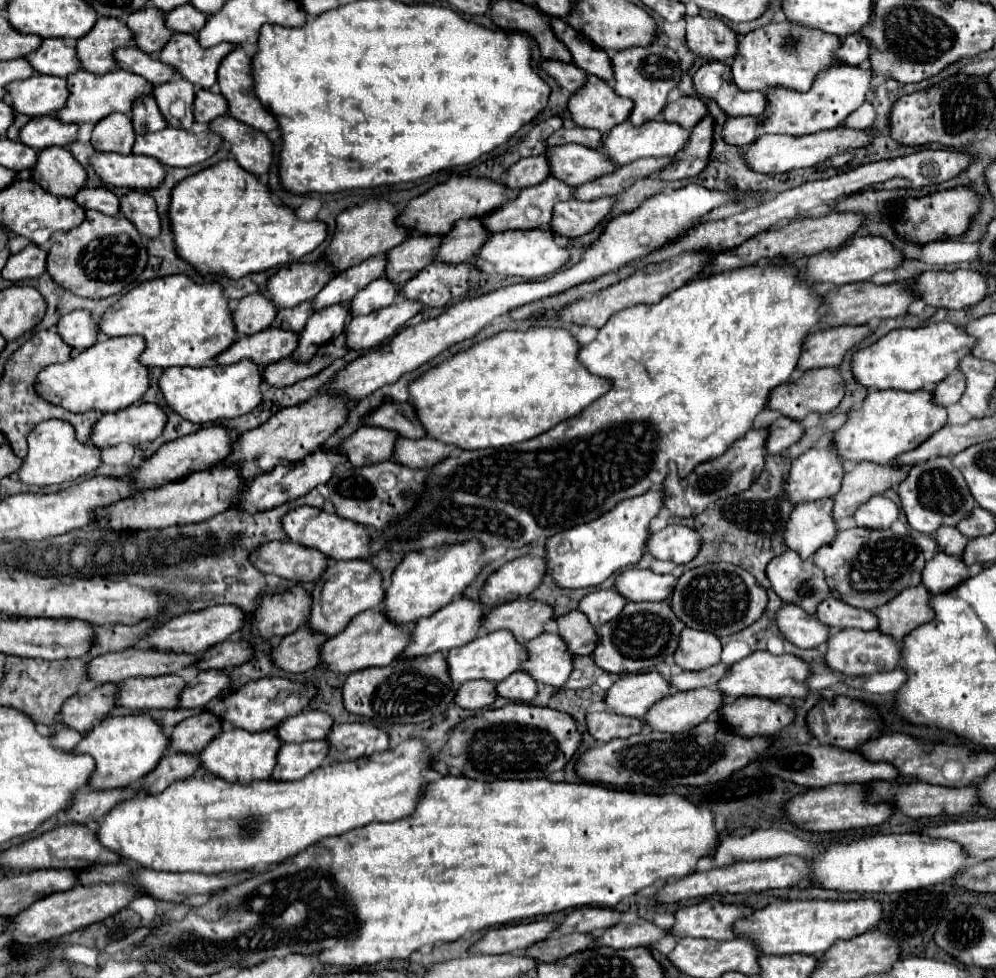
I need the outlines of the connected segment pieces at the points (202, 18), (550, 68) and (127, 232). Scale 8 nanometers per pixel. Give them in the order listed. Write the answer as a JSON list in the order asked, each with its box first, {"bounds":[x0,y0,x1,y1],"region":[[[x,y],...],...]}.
[{"bounds":[167,4,207,32],"region":[[[183,4],[167,14],[167,26],[175,32],[199,32],[203,28],[203,22],[207,22],[207,16],[191,4]]]},{"bounds":[541,60,587,92],"region":[[[543,60],[541,68],[553,76],[561,88],[569,90],[569,92],[577,92],[583,88],[583,84],[587,82],[587,74],[583,70],[579,70],[579,66],[575,64],[565,64],[559,60]]]},{"bounds":[47,210,147,298],"region":[[[87,210],[81,226],[69,232],[55,232],[47,258],[47,272],[51,278],[83,298],[107,298],[119,294],[135,282],[147,266],[147,248],[141,234],[123,216],[105,216],[97,210]]]}]

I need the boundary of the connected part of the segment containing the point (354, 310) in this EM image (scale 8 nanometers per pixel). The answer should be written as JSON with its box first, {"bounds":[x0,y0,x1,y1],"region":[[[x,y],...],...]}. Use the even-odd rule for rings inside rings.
{"bounds":[351,278,399,316],"region":[[[377,278],[351,300],[351,314],[359,316],[359,314],[369,314],[373,310],[391,306],[395,304],[397,296],[399,296],[399,286],[387,282],[387,278]]]}

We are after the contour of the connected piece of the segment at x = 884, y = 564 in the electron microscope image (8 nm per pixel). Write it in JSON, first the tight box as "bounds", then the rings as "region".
{"bounds":[813,528,925,610],"region":[[[851,528],[841,530],[835,540],[813,554],[815,564],[825,572],[825,582],[835,598],[855,608],[873,610],[893,600],[901,590],[921,582],[925,558],[911,536],[895,536],[891,530]]]}

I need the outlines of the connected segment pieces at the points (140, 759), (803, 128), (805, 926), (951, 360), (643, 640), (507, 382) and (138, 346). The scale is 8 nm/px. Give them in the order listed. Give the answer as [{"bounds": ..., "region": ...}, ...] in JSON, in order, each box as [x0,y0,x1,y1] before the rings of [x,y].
[{"bounds":[73,716,169,790],"region":[[[109,716],[89,730],[77,744],[73,754],[91,754],[95,758],[95,770],[89,778],[89,786],[95,790],[115,790],[141,782],[163,756],[169,746],[169,738],[163,734],[159,724],[149,716]]]},{"bounds":[763,64,873,136],"region":[[[841,64],[841,66],[831,66],[827,72],[821,72],[809,92],[771,88],[767,92],[771,114],[763,120],[763,128],[765,132],[771,132],[771,134],[791,134],[791,136],[815,134],[821,130],[835,128],[867,100],[869,92],[873,92],[871,78],[873,78],[873,72],[869,68]]]},{"bounds":[735,898,883,954],"region":[[[877,898],[857,900],[783,900],[755,910],[735,930],[751,938],[763,954],[825,954],[837,940],[851,940],[869,932],[883,918],[883,904]]]},{"bounds":[851,322,975,390],"region":[[[937,322],[921,328],[901,328],[891,330],[891,334],[885,334],[879,338],[873,346],[859,348],[851,358],[851,370],[855,380],[871,390],[927,390],[935,384],[939,384],[949,372],[953,372],[959,364],[959,360],[971,352],[975,338],[969,334],[963,334],[965,330],[949,324],[949,322]]]},{"bounds":[593,602,685,676],"region":[[[629,602],[613,622],[597,628],[599,642],[593,660],[601,670],[619,676],[655,668],[667,656],[673,656],[683,628],[685,624],[673,614],[669,602]]]},{"bounds":[409,326,609,450],"region":[[[543,326],[529,330],[505,330],[473,344],[467,350],[451,354],[447,360],[415,378],[409,384],[409,398],[429,438],[453,444],[461,450],[517,444],[551,430],[555,424],[571,416],[577,416],[609,390],[609,384],[603,378],[589,374],[577,362],[577,350],[577,340],[563,328]]]},{"bounds":[37,338,149,412],"region":[[[105,338],[65,364],[47,366],[37,378],[37,388],[49,402],[61,404],[71,412],[91,408],[97,412],[117,412],[139,402],[149,388],[149,370],[139,362],[139,354],[143,354],[143,338]]]}]

